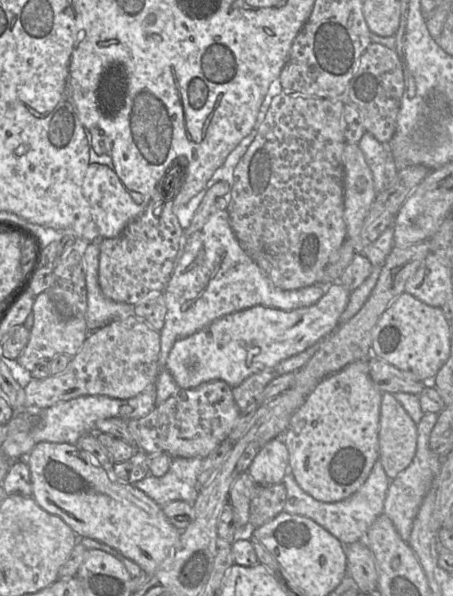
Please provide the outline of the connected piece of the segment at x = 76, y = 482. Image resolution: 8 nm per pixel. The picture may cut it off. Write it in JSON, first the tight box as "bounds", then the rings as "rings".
{"bounds":[25,442,182,575],"rings":[[[41,442],[37,444],[29,455],[26,457],[25,461],[30,469],[30,478],[33,489],[32,497],[37,502],[37,504],[49,514],[58,516],[61,518],[77,535],[77,537],[86,537],[94,539],[109,547],[117,550],[124,557],[136,563],[143,572],[148,575],[153,575],[161,564],[170,556],[174,551],[174,547],[179,541],[179,537],[182,531],[179,531],[175,528],[166,518],[163,513],[162,507],[159,506],[155,501],[148,497],[144,492],[137,489],[134,485],[121,483],[115,478],[111,478],[107,471],[97,464],[94,459],[87,452],[82,451],[76,445],[67,444],[67,443],[48,443]]]}

